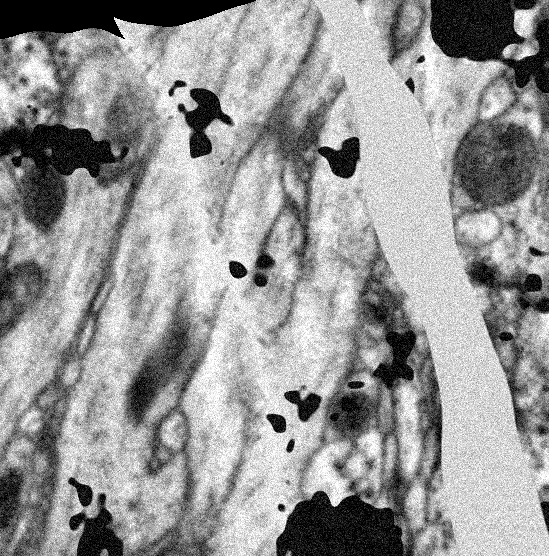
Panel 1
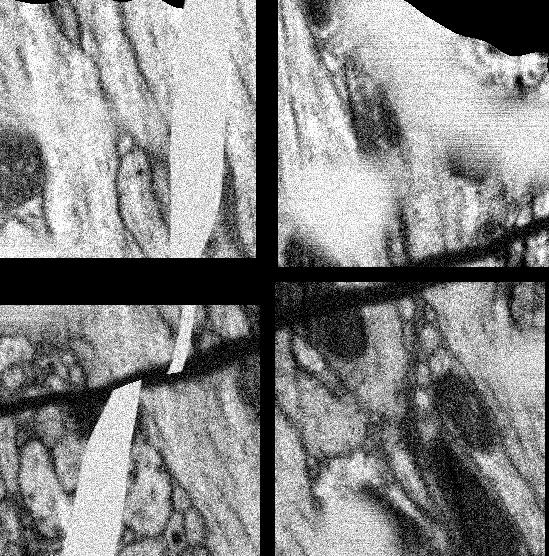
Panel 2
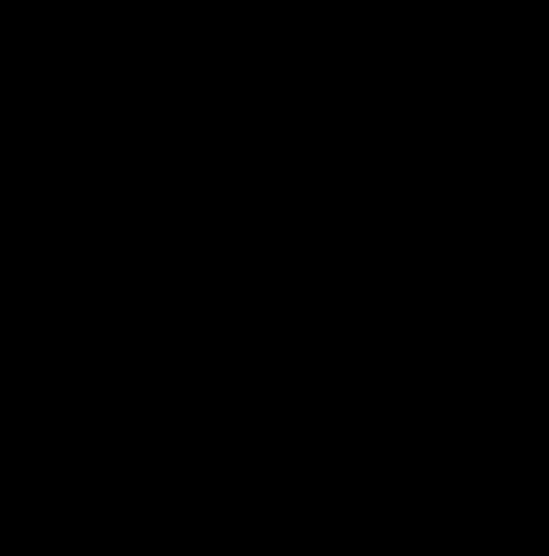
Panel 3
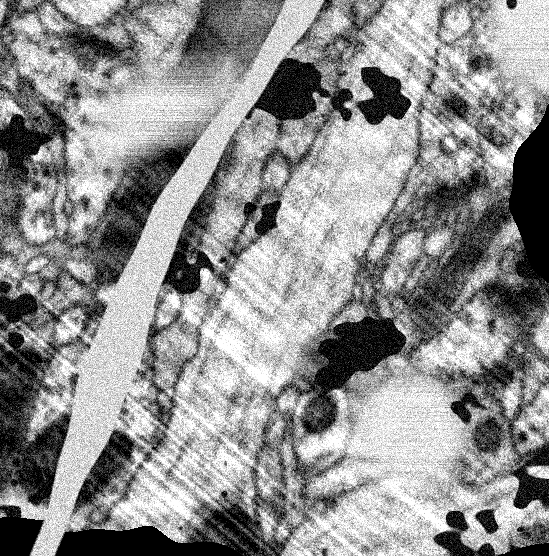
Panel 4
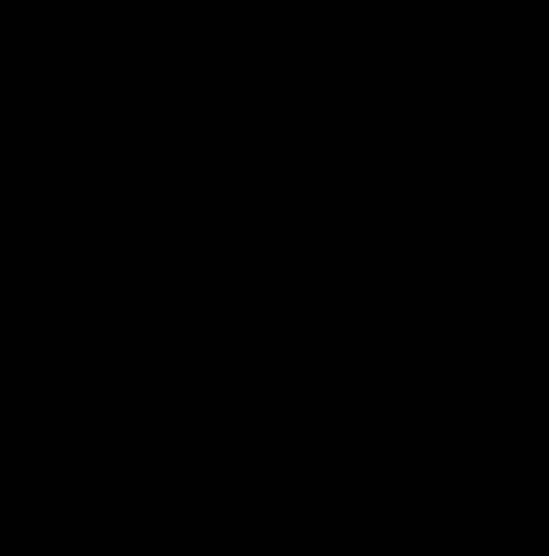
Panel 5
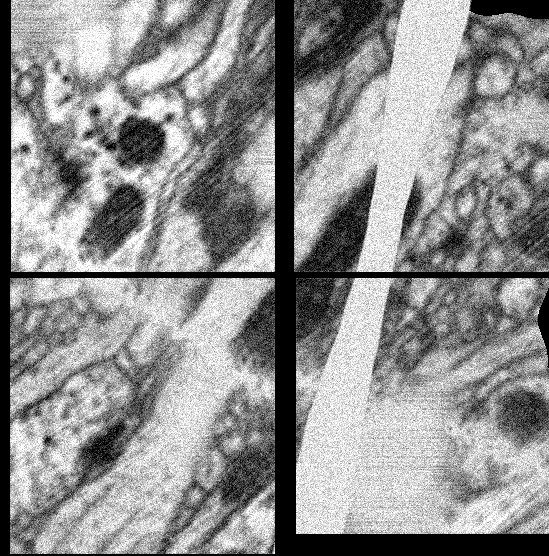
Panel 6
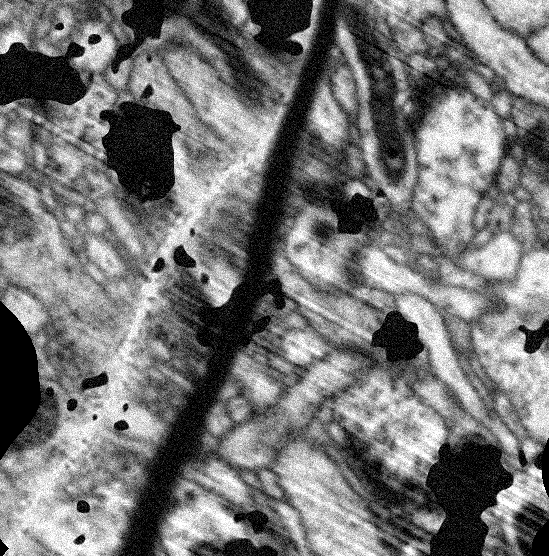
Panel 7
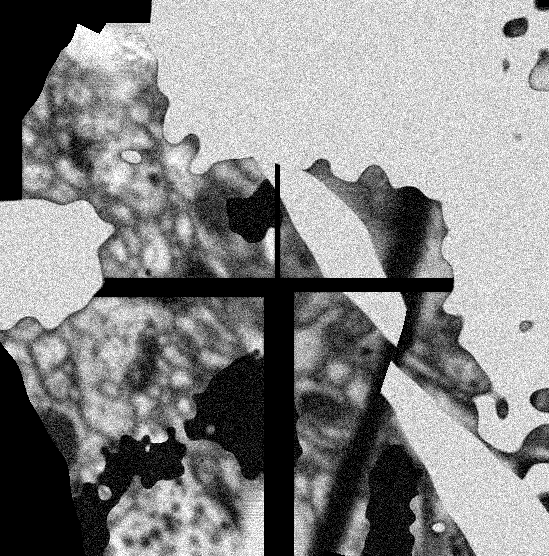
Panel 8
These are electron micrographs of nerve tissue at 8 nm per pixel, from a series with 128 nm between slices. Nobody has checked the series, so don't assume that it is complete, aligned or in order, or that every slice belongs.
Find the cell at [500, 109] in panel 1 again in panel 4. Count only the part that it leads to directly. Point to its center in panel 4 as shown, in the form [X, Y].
[456, 20]

